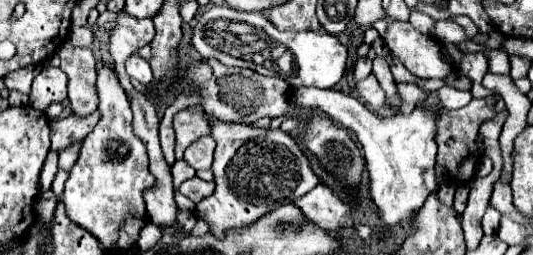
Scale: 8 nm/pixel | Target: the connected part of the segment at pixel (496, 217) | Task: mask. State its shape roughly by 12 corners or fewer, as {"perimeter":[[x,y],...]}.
{"perimeter":[[489,206],[481,222],[485,235],[495,234],[501,213]]}

